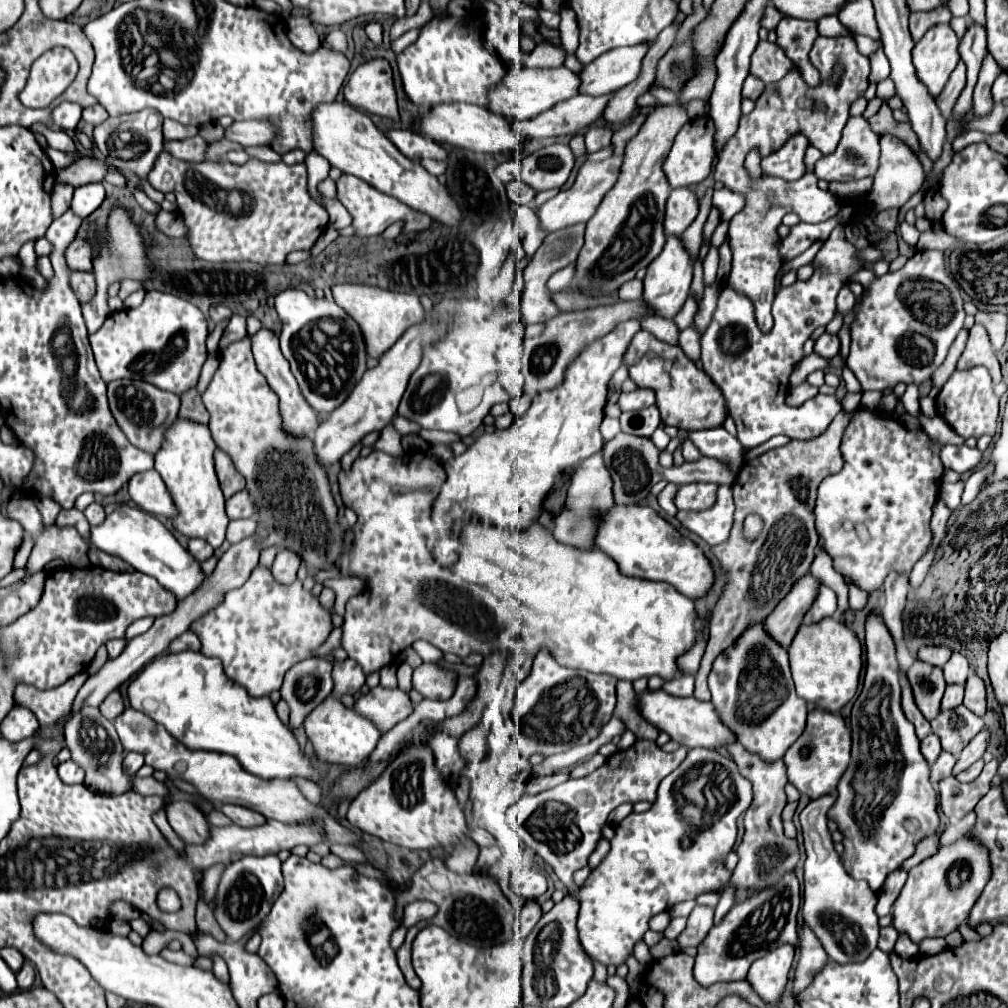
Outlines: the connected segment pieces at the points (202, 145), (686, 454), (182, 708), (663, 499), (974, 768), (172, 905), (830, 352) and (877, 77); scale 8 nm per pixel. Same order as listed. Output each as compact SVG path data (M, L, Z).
M200 135L192 139L182 139L182 141L164 141L164 151L168 151L170 155L182 161L196 161L196 163L204 161L206 147L208 143Z
M686 439L682 443L682 457L684 457L684 461L698 461L700 459L700 451L696 449L694 443L690 443L690 439Z
M182 651L182 653L166 653L144 667L138 677L128 687L130 705L154 721L164 725L170 735L174 735L182 745L190 749L204 749L204 751L218 751L232 755L240 761L240 765L258 775L262 779L306 779L312 783L322 783L324 773L312 765L312 761L302 753L296 737L292 731L280 721L270 697L254 699L248 691L230 681L222 669L222 661L218 657L204 657L196 651Z
M668 483L668 485L664 487L664 491L658 495L658 503L660 503L660 507L662 507L670 517L674 517L674 515L678 513L678 509L672 505L672 503L674 503L674 491L678 491L678 485Z
M976 761L974 765L970 765L970 767L968 767L968 769L964 769L962 773L958 773L958 775L956 775L956 779L958 779L960 783L970 783L970 781L974 781L974 779L980 775L982 767L984 767L984 761Z
M163 888L157 897L157 904L163 911L178 911L181 901L177 893L171 888Z
M822 333L814 345L814 353L824 359L832 359L838 353L838 349L840 349L840 339L838 335L830 335L830 333Z
M878 47L874 51L874 55L870 55L870 65L872 65L872 73L870 73L872 83L878 83L890 75L890 63L888 63L882 47Z

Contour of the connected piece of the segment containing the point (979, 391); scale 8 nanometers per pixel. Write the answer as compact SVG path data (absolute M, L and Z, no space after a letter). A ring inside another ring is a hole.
M972 367L966 371L954 371L936 397L936 413L960 435L982 437L994 435L998 425L998 397L992 391L992 379L984 367Z

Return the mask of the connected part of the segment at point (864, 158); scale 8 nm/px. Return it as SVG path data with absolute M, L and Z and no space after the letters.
M850 117L846 127L844 127L844 133L842 133L842 139L836 147L834 153L830 155L824 155L818 163L816 163L816 177L818 179L824 179L824 181L840 181L840 183L846 183L846 181L860 181L864 177L874 177L876 171L880 167L880 143L878 143L878 135L870 129L870 123L862 117Z

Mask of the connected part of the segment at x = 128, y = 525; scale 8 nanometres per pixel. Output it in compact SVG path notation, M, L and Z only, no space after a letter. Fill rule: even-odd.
M120 505L98 527L90 527L88 545L94 545L110 555L122 557L136 571L154 577L166 591L174 593L178 601L192 595L208 579L200 563L176 541L176 537L156 517L136 507Z

